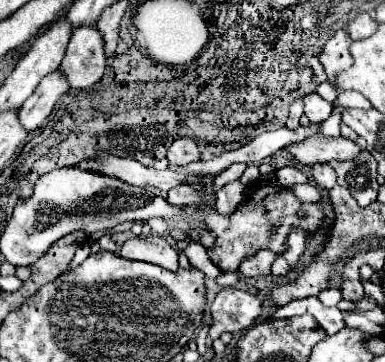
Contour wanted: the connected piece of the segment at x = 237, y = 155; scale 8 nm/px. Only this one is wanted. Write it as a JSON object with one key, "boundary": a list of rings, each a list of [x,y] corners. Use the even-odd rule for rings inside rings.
{"boundary":[[[309,125],[309,127],[299,127],[297,131],[287,131],[287,129],[283,127],[283,129],[277,129],[277,131],[271,131],[271,133],[263,133],[263,135],[255,137],[253,141],[249,141],[245,147],[239,147],[239,149],[235,149],[235,151],[227,151],[227,153],[223,153],[223,155],[219,155],[219,157],[213,157],[211,161],[197,161],[197,163],[191,163],[191,165],[187,165],[187,167],[171,167],[171,169],[181,171],[181,173],[197,171],[197,173],[211,175],[211,173],[221,173],[223,169],[231,167],[233,163],[261,165],[261,163],[267,161],[275,151],[283,149],[285,145],[307,139],[311,133],[317,131],[317,127],[319,127],[319,125]]]}

